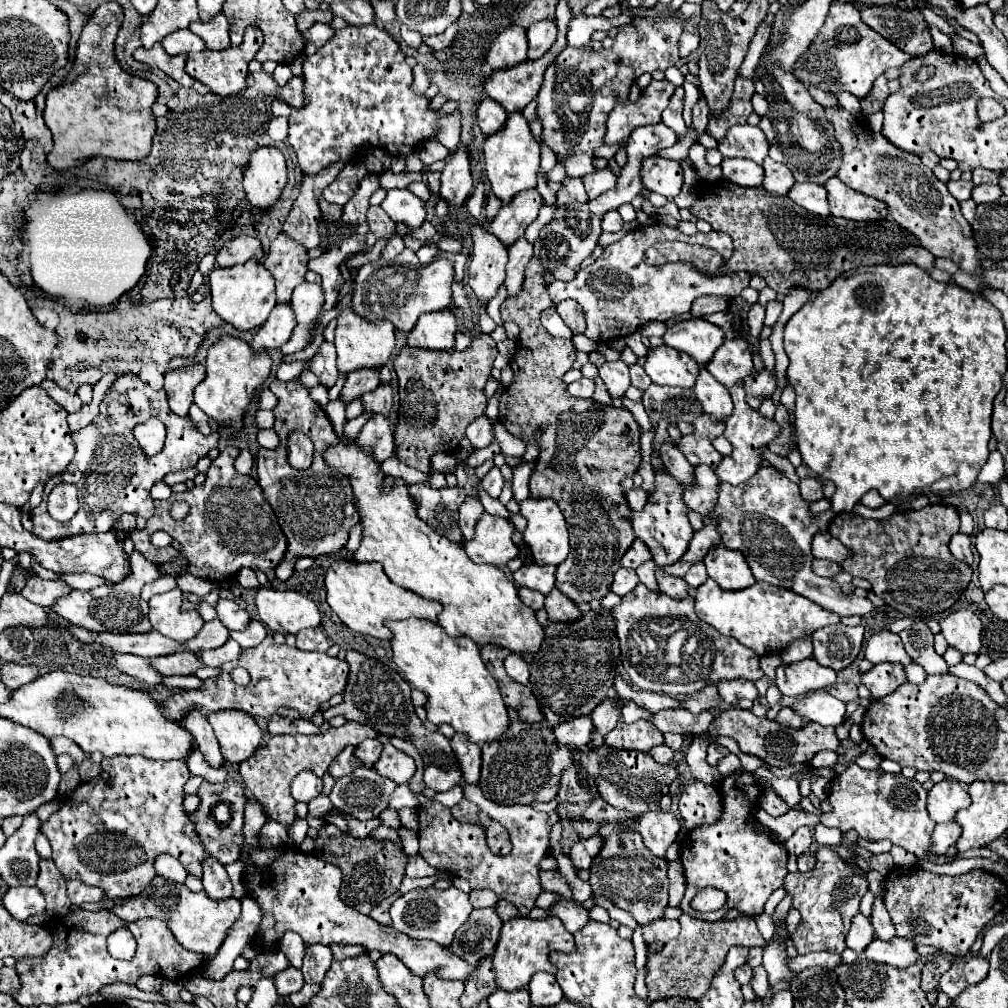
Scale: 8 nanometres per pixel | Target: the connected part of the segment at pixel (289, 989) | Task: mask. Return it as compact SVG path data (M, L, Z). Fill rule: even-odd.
M287 967L287 969L283 969L281 973L277 973L277 975L273 977L273 981L275 981L277 993L279 993L281 997L287 997L287 995L299 991L299 989L303 987L303 983L305 983L301 971L299 971L299 969L293 969L293 967Z

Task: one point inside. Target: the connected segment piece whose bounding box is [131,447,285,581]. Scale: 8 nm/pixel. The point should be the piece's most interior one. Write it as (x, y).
(230, 526)

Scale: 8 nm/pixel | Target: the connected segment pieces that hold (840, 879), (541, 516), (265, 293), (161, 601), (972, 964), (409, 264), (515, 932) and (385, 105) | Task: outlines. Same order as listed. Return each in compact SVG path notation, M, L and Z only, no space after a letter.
M821 847L815 851L815 867L807 873L787 873L783 877L785 893L791 895L793 905L801 913L801 923L791 935L799 955L811 951L843 953L845 935L849 933L851 919L859 913L861 897L869 891L865 871L857 865L849 865L835 849Z
M529 497L529 499L521 501L521 515L527 519L527 527L523 531L523 541L531 549L533 563L537 563L537 565L559 565L559 563L563 563L567 559L567 555L569 555L569 531L567 531L565 517L563 517L561 509L557 507L557 503L553 499L537 499L537 501L533 501Z
M247 261L229 269L215 267L209 273L209 287L213 297L213 311L237 331L251 331L261 327L275 307L275 281L259 261Z
M179 589L151 597L149 621L155 631L177 643L193 639L205 623L197 609L185 607L185 597Z
M965 955L965 957L953 957L951 969L947 973L943 973L941 981L939 981L939 989L947 995L947 997L957 997L967 985L977 985L979 981L985 979L989 971L989 961L987 957L973 957L973 955Z
M405 249L393 261L379 259L375 263L367 263L359 269L359 273L355 277L351 309L369 323L377 319L387 319L395 325L395 329L409 333L421 313L433 313L451 307L451 283L455 279L455 271L449 259L439 259L421 269L415 251Z
M515 917L505 921L499 935L499 943L493 953L493 969L495 969L497 987L505 991L515 991L515 989L527 987L531 977L539 971L557 973L557 967L549 961L551 951L563 951L563 953L575 951L573 935L563 927L561 921L557 921L557 917L547 917L547 919Z
M377 25L363 27L363 29L339 29L335 31L333 41L323 45L315 55L307 57L303 63L303 95L305 105L301 109L292 109L289 115L289 145L297 155L297 163L305 175L317 175L319 171L327 169L329 165L343 161L353 161L363 149L383 149L389 155L401 155L405 159L403 173L421 173L425 171L423 161L417 157L417 145L435 139L447 145L450 155L455 152L455 145L459 143L461 135L461 115L453 111L443 115L439 111L431 111L429 103L423 93L413 91L413 71L405 63L405 55L401 53L395 39L379 29Z

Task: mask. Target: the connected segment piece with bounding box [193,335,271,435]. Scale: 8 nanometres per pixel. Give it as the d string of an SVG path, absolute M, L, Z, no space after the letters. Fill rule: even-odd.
M225 335L219 343L215 343L209 349L205 369L207 377L201 385L197 385L193 403L217 425L231 429L231 435L235 435L243 429L243 419L251 399L255 397L257 389L265 383L265 379L271 375L271 357L269 353L253 353L251 345L247 345L245 341Z

